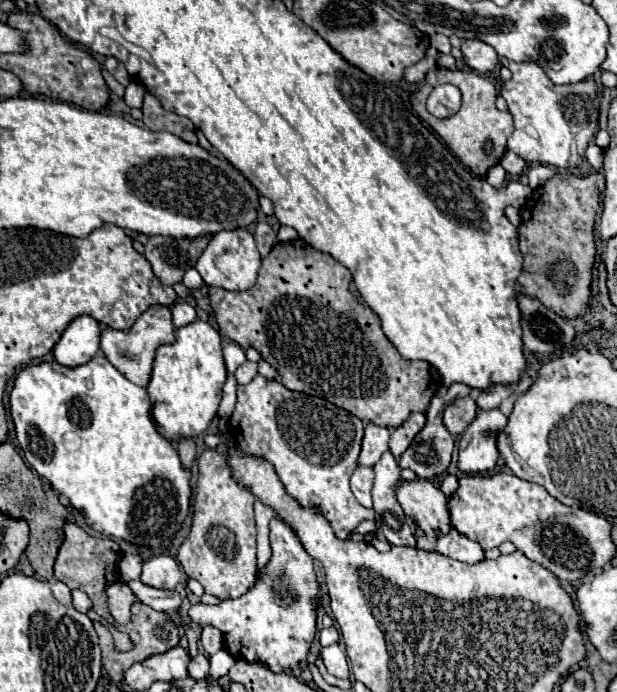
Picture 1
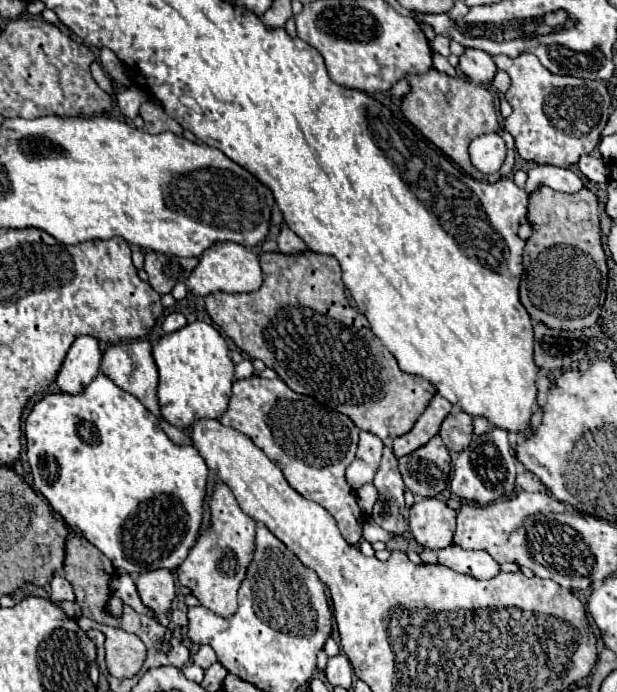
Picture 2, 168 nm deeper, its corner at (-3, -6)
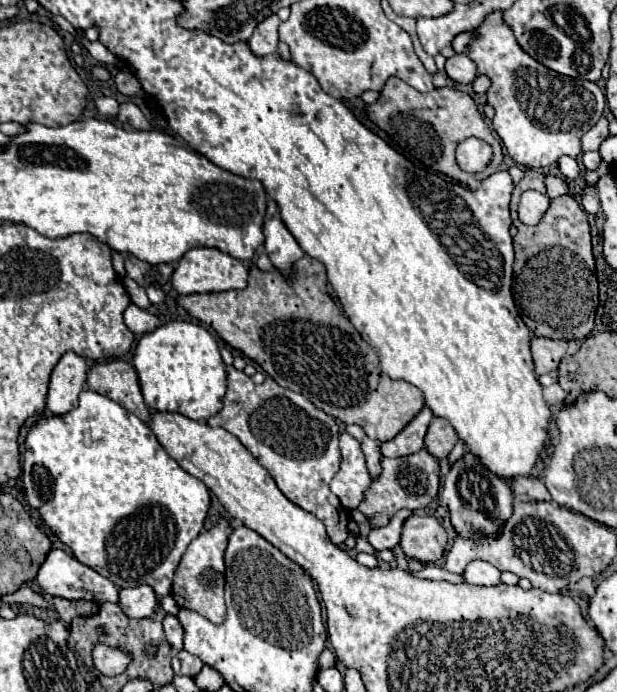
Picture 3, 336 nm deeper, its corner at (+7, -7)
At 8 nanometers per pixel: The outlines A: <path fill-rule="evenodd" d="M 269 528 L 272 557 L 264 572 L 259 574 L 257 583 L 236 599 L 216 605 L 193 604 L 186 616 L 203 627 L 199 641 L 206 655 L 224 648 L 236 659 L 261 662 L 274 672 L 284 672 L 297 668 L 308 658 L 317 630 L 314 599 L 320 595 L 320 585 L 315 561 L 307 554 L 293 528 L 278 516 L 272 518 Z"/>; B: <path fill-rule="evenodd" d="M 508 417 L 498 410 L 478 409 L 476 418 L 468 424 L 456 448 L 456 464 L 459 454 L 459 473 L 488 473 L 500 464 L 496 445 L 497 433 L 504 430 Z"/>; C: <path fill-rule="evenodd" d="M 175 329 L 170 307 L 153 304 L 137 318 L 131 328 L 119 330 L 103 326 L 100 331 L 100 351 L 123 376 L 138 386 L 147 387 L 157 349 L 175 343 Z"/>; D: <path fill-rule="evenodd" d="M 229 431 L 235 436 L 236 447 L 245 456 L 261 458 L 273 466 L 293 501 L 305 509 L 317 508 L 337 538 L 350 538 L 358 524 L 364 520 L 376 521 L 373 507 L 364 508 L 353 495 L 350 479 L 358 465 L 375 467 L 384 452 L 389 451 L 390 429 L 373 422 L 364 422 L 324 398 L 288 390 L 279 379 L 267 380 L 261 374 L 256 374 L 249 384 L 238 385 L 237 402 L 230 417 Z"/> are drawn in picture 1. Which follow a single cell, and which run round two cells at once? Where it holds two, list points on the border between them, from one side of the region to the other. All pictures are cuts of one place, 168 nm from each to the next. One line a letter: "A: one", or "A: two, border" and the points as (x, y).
A: two, border (203, 627), (205, 625), (213, 625), (221, 633), (224, 647)
B: one
C: one
D: two, border (365, 422), (363, 424), (361, 446), (358, 453), (357, 461), (359, 464)

